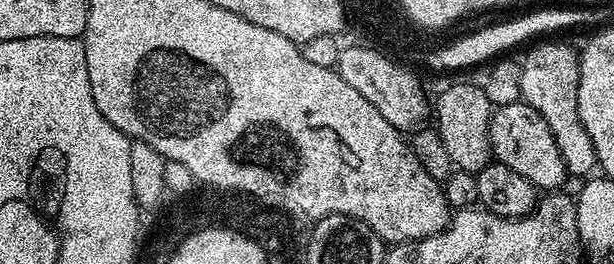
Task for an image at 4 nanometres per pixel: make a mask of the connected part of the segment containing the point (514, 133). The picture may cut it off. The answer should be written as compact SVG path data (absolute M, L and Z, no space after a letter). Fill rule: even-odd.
M525 101L512 102L494 109L493 119L489 125L491 148L496 161L507 164L507 168L519 172L523 180L531 180L541 192L557 192L567 181L563 156L559 156L559 144L555 144L555 136L551 136L551 128L547 128L547 120L535 112Z

